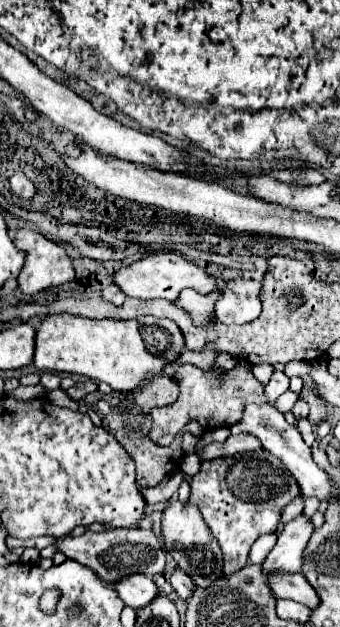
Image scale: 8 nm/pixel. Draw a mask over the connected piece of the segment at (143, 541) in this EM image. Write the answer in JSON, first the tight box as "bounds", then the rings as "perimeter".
{"bounds":[56,529,166,585],"perimeter":[[[106,529],[102,533],[86,531],[82,537],[60,537],[56,539],[58,551],[68,559],[74,559],[90,567],[106,585],[116,585],[120,577],[128,573],[144,573],[148,577],[164,573],[166,567],[166,549],[160,537],[152,529]]]}

